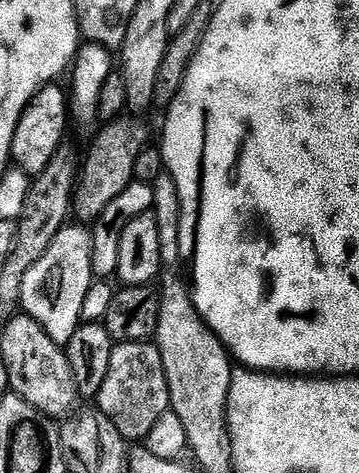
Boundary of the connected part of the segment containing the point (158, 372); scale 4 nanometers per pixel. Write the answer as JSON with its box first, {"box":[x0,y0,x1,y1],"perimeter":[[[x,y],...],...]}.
{"box":[96,341,170,444],"perimeter":[[[153,341],[115,344],[108,360],[108,374],[104,376],[104,384],[100,384],[96,406],[108,416],[108,420],[112,420],[127,443],[138,444],[146,439],[156,420],[170,410],[168,376],[164,376],[164,360],[160,360],[160,352]]]}

